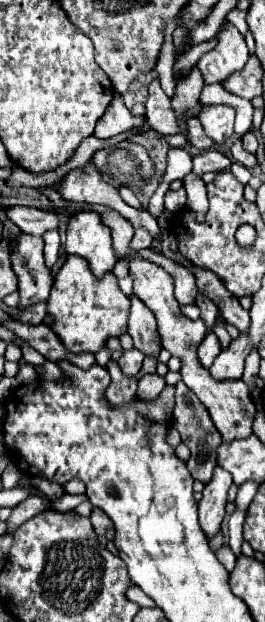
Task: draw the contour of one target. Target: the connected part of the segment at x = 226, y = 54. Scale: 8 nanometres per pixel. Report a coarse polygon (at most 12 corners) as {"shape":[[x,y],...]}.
{"shape":[[231,22],[217,46],[199,58],[203,80],[213,84],[241,70],[249,50]]}

